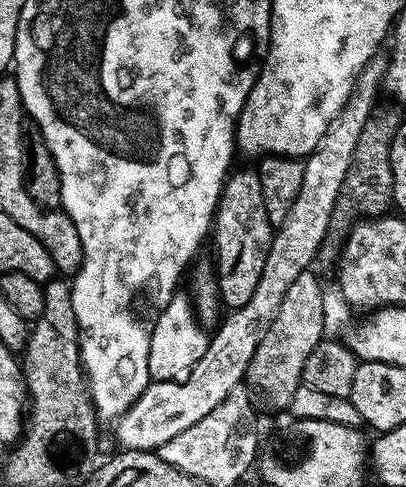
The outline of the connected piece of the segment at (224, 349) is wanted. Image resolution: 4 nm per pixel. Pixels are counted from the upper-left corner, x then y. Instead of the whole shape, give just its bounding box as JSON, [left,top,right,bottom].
[114,55,387,450]

